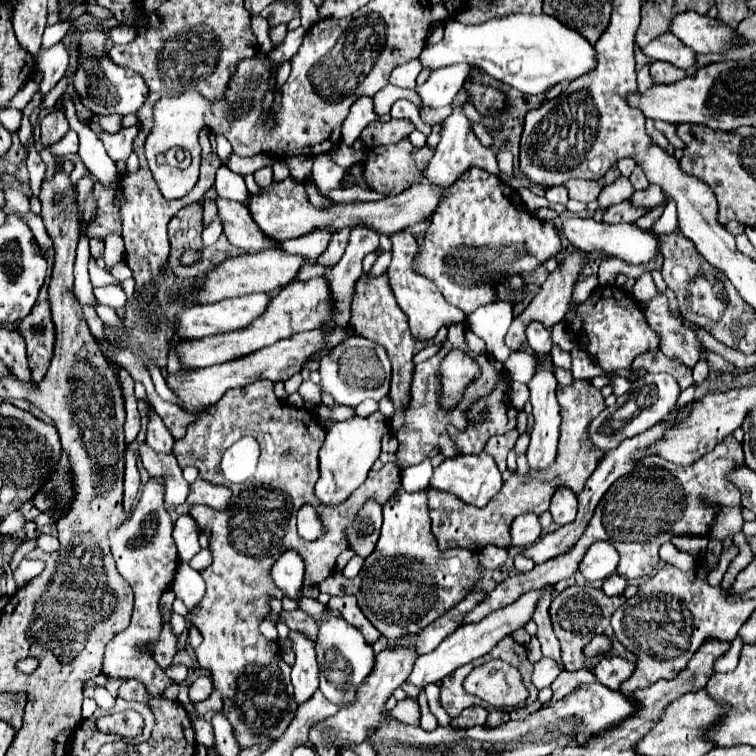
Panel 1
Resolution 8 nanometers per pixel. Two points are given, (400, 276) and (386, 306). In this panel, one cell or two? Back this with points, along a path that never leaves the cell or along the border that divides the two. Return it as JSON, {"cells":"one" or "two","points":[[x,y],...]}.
{"cells":"two","points":[[386,273],[389,275],[390,287],[395,295],[397,304],[407,315],[408,327],[411,329],[412,337],[422,343],[429,344]]}

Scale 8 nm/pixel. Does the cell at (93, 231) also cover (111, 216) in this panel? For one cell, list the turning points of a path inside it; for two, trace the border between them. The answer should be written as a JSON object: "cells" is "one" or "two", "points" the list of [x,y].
{"cells":"one","points":[[108,226]]}

